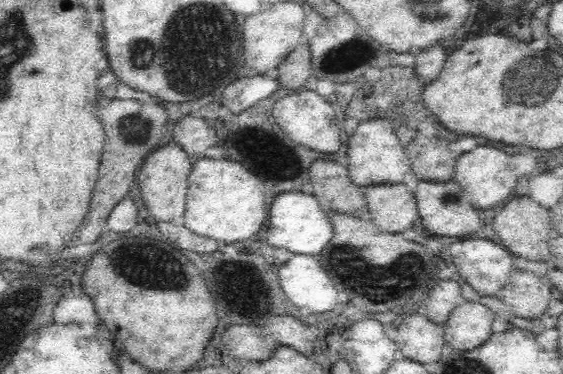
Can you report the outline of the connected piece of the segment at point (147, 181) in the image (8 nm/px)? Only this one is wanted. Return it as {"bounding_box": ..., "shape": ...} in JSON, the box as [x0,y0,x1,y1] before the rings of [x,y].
{"bounding_box":[135,141,192,221],"shape":[[[173,141],[156,148],[144,158],[135,178],[144,206],[154,220],[170,221],[172,218],[182,218],[185,213],[188,176],[192,166],[186,151]]]}

